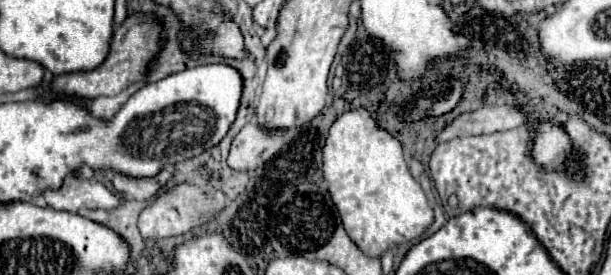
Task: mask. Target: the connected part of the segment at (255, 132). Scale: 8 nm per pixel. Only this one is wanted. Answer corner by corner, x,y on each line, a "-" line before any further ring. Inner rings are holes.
250,121
232,141
228,165
236,171
254,171
280,151
284,139
284,129
264,129
256,121

